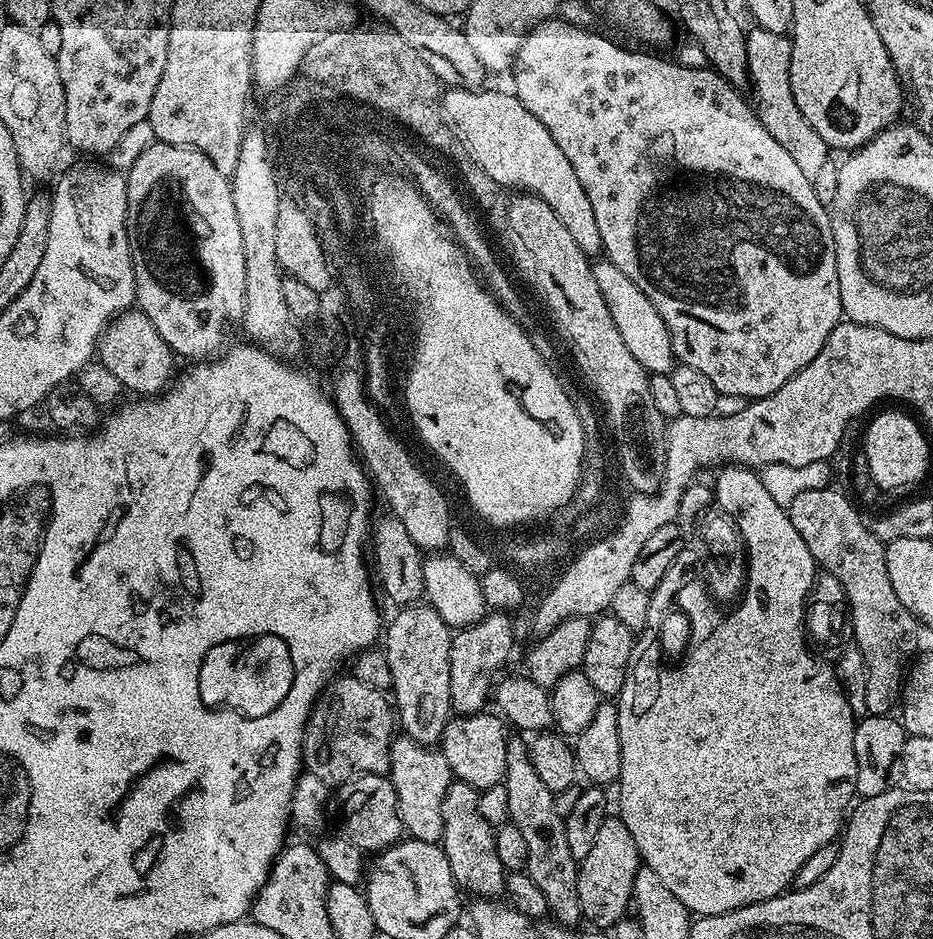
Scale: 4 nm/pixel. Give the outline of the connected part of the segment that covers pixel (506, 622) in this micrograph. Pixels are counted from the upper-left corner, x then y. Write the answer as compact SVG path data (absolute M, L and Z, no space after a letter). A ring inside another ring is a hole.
M495 610L489 611L481 620L469 628L461 628L452 636L452 645L449 650L450 664L450 702L453 713L462 716L473 716L476 712L485 711L487 702L494 692L494 685L498 677L505 671L504 663L512 656L514 639L511 632L511 619L505 613Z

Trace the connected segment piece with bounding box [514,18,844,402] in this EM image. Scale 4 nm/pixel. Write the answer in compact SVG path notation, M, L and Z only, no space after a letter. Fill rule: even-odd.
M563 18L543 20L529 29L524 35L515 58L516 88L514 87L514 95L520 99L522 106L526 106L526 110L530 110L530 114L534 114L534 118L538 118L538 122L542 122L542 126L546 126L546 130L550 130L550 138L554 138L554 142L558 142L558 147L562 149L562 154L566 154L566 158L570 158L570 166L574 166L574 174L578 174L578 182L582 182L582 190L586 190L586 198L590 200L590 207L594 212L594 222L598 224L598 234L602 234L603 255L614 266L618 266L618 270L622 270L622 274L626 274L626 278L630 278L630 282L634 282L634 286L638 286L638 290L642 290L642 294L646 294L646 298L650 298L650 302L654 302L654 310L658 310L658 314L670 334L673 357L679 363L694 366L694 370L706 374L706 378L710 378L710 382L714 384L714 390L718 390L721 397L741 396L741 401L751 402L774 394L774 390L781 388L795 372L800 372L810 362L814 362L814 358L818 358L818 350L822 350L826 338L830 338L830 334L836 329L837 324L841 323L844 316L842 298L838 290L838 266L834 258L834 238L832 237L829 209L818 202L818 194L814 194L814 186L810 177L802 174L798 162L794 162L794 158L790 158L790 150L784 149L774 139L774 134L770 134L770 130L766 130L766 126L762 126L753 105L749 101L747 104L740 97L742 95L741 89L735 88L728 80L723 80L720 75L712 71L711 67L691 68L675 59L672 59L673 61L663 60L662 57L655 56L652 52L631 52L630 49L623 48L622 45L615 44L614 41L607 40L606 37L599 36L596 32L587 32L588 30L587 27L570 24Z

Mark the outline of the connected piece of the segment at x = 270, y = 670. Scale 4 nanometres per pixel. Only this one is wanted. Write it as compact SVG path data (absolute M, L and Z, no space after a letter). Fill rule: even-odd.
M255 633L246 638L234 638L218 646L212 646L205 649L196 685L202 706L215 709L219 705L221 709L227 710L229 715L237 716L257 716L266 713L271 708L282 706L283 699L294 687L294 658L290 653L290 646L286 645L285 639L271 633ZM216 676L228 677L216 681Z

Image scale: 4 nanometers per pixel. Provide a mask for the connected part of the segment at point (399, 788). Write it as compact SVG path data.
M405 734L397 735L392 741L392 749L390 750L388 776L394 786L394 794L398 794L398 806L396 809L400 812L405 833L414 840L430 842L431 844L437 843L444 829L442 802L446 798L446 790L454 779L450 766L444 757L444 753L435 747L419 744Z

